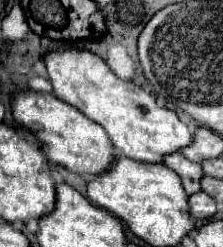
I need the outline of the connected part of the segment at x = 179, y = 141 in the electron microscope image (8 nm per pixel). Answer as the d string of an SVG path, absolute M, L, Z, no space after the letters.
M82 48L52 50L44 54L44 64L52 84L52 94L98 122L110 136L114 148L126 158L162 162L162 156L178 152L192 142L190 128L176 116L174 110L160 108L140 84L118 78L98 54Z

